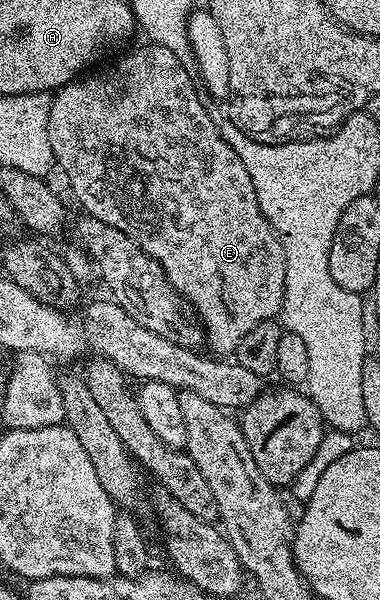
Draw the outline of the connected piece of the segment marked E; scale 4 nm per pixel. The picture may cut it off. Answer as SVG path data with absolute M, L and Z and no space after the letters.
M143 43L140 49L125 54L116 65L109 66L104 73L99 73L96 77L86 77L64 85L51 98L47 131L56 166L60 170L63 168L63 173L71 184L72 195L83 204L84 214L101 219L101 223L109 223L109 227L117 227L117 231L125 231L125 235L129 235L129 239L133 239L133 243L137 243L143 253L148 253L162 267L169 283L183 296L183 300L194 309L195 316L199 318L205 334L206 348L211 348L208 350L215 355L234 354L237 343L241 343L243 336L248 331L253 331L257 323L265 323L280 316L285 295L285 251L257 203L257 191L253 191L253 179L249 179L245 163L241 163L237 151L233 151L233 147L225 143L225 139L219 134L219 128L213 123L213 119L209 119L205 107L201 107L200 90L195 89L197 81L192 70L186 69L181 59L177 59L177 55L169 51L169 47Z

